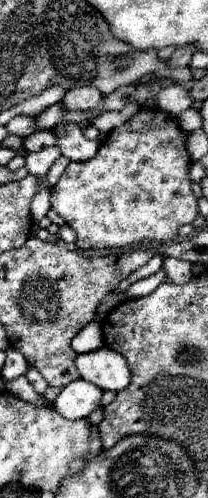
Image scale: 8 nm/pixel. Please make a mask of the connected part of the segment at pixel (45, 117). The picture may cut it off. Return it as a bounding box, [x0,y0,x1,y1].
[36,104,66,130]

